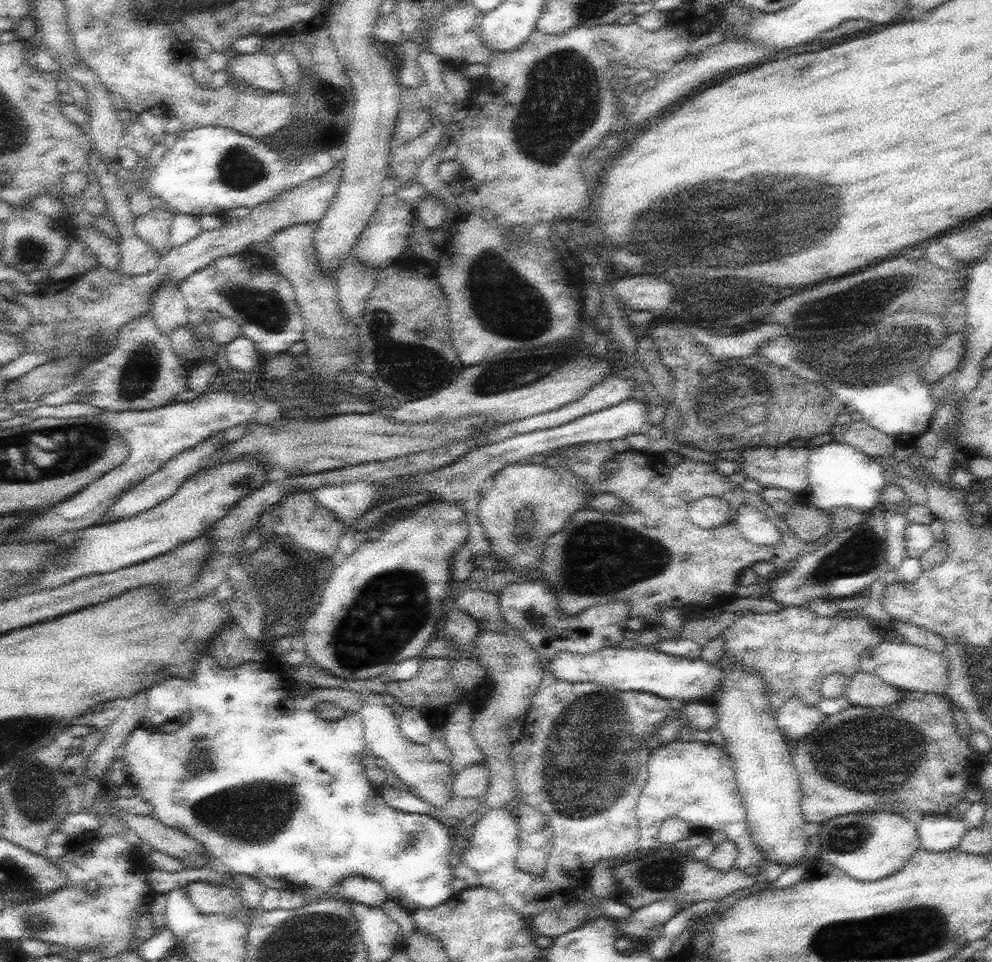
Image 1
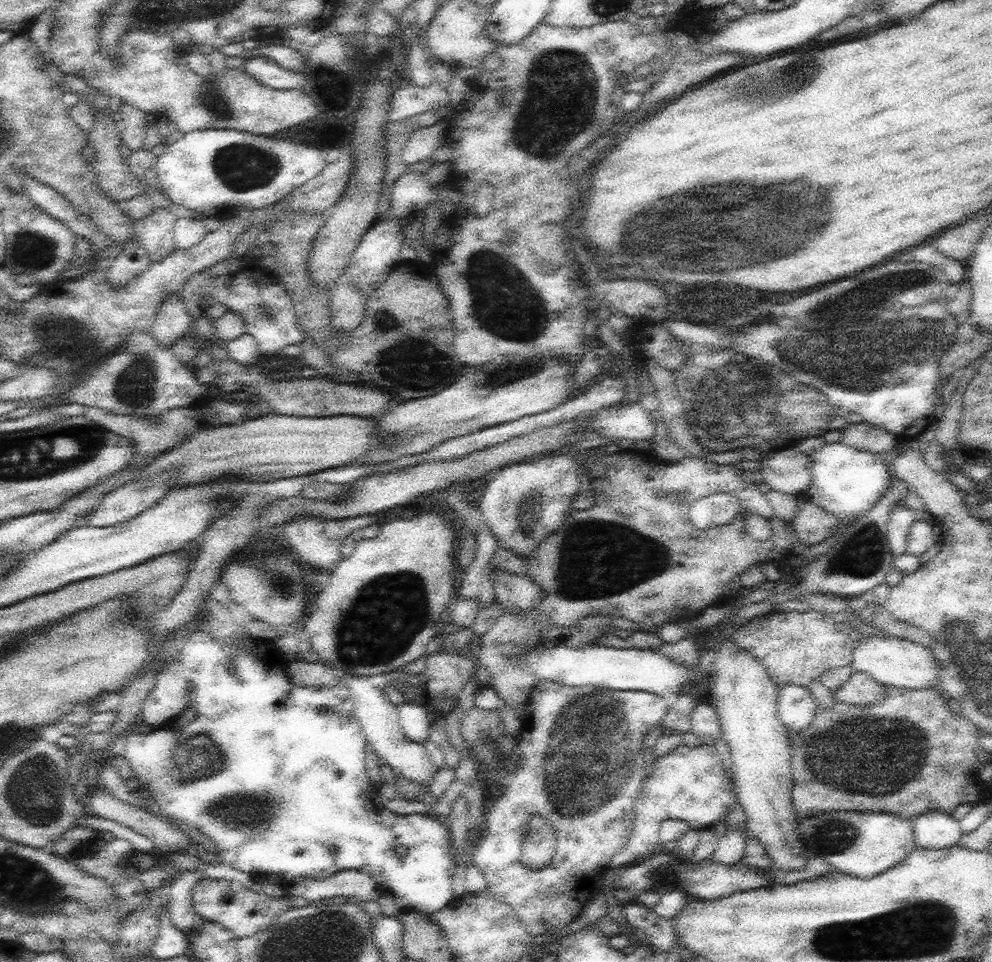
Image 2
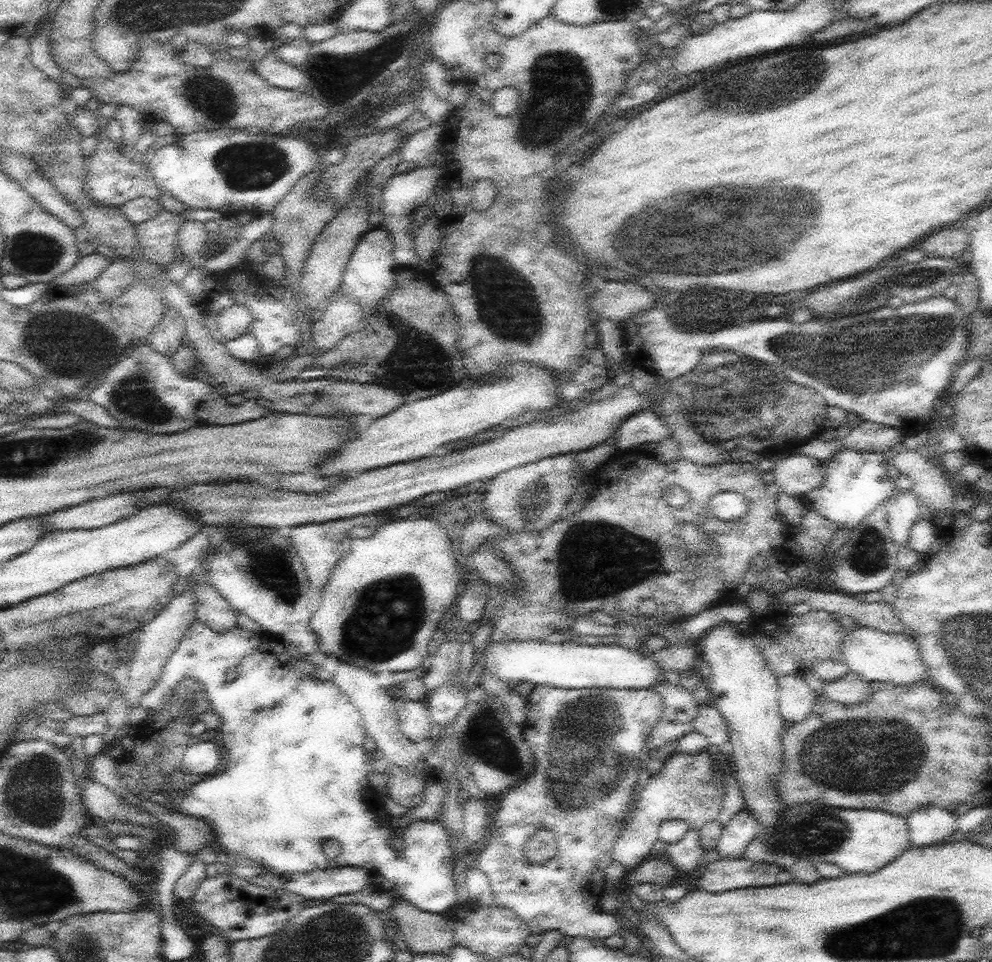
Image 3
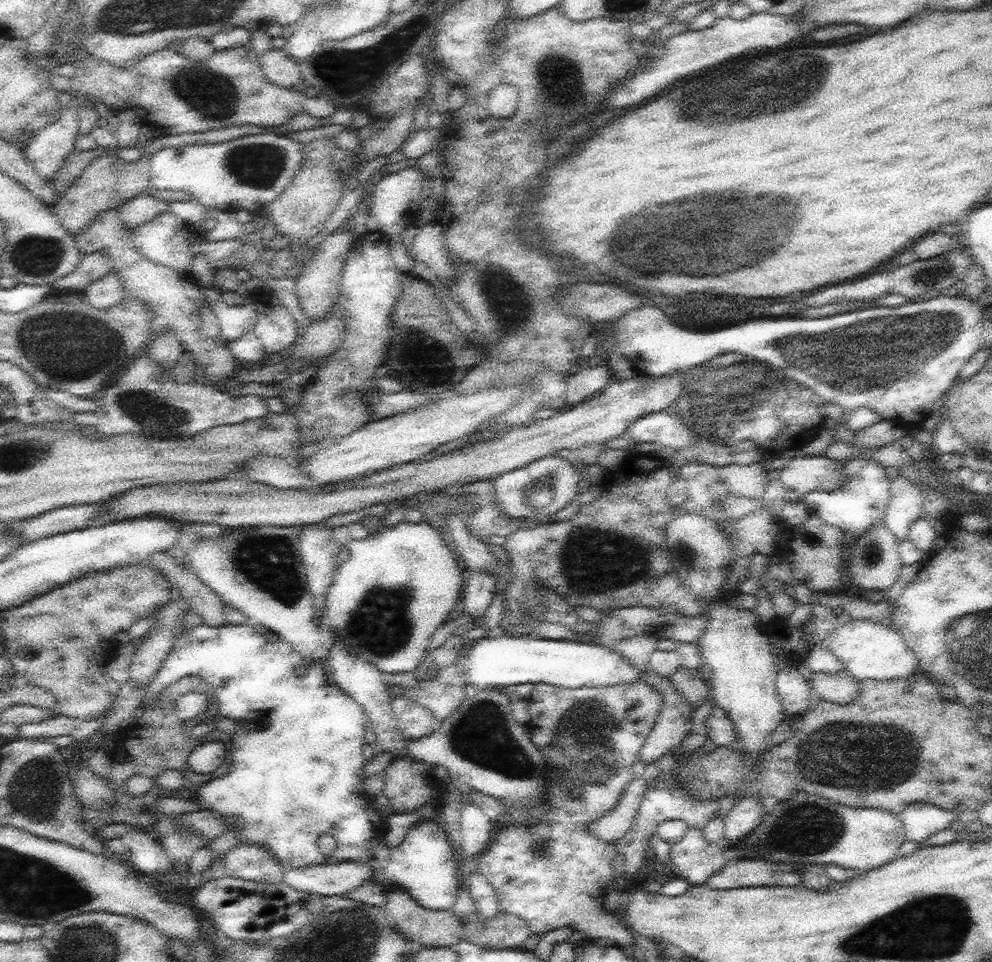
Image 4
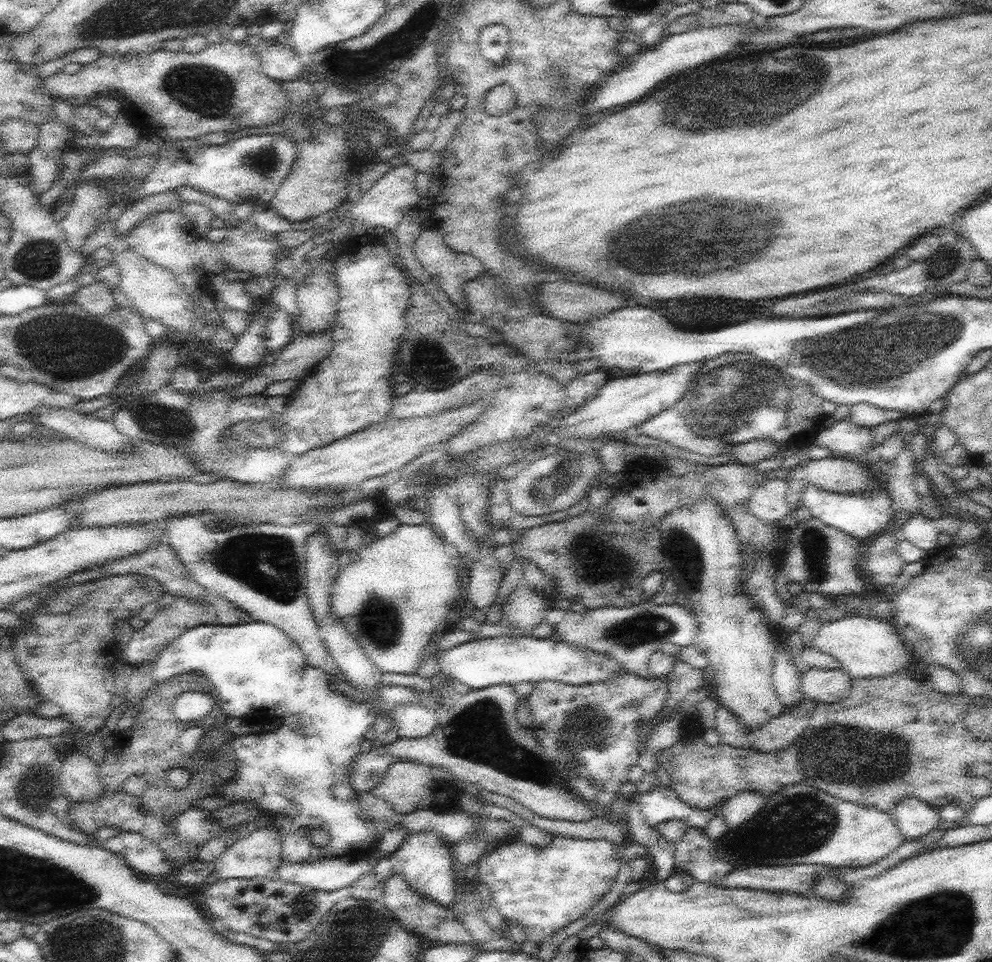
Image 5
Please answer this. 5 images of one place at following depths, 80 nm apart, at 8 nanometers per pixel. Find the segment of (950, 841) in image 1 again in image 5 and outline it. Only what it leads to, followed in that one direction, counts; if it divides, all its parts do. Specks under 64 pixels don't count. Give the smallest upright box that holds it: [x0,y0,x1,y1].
[890,796,940,841]

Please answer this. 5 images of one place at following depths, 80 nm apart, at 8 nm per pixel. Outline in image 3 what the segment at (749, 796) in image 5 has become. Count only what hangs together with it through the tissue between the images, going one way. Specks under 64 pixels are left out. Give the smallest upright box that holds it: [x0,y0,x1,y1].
[717,807,761,859]

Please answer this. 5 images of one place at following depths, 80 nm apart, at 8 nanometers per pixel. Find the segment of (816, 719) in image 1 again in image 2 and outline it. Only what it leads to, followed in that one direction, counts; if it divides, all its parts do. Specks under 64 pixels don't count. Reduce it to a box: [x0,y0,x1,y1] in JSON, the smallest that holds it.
[778,684,818,734]

